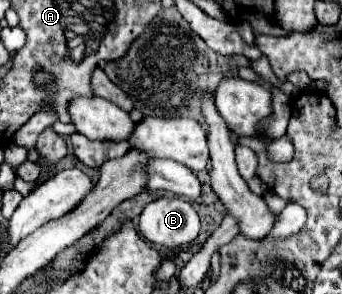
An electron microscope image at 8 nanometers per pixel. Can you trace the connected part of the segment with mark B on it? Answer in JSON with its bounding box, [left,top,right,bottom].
[139,197,199,247]

